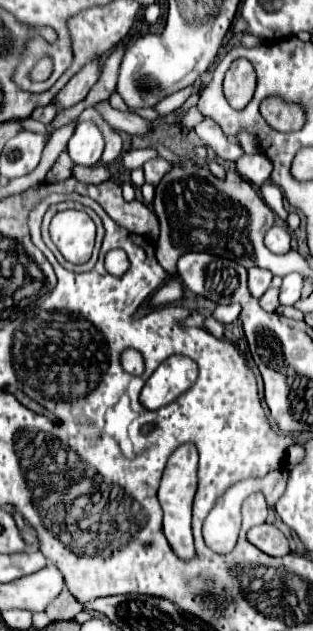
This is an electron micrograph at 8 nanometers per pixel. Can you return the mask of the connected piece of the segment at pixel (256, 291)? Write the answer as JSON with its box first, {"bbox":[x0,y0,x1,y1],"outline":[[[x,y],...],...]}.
{"bbox":[249,268,273,298],"outline":[[[249,268],[249,292],[255,298],[261,298],[265,294],[265,290],[271,286],[271,278],[273,274],[269,270],[261,270],[261,268]]]}

